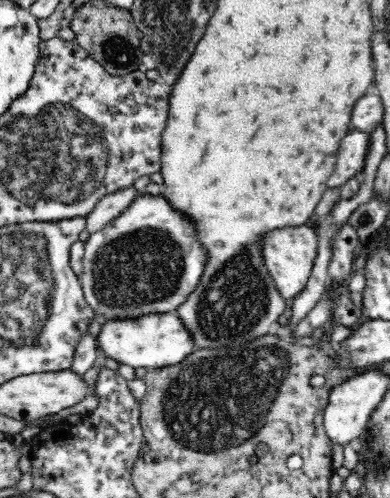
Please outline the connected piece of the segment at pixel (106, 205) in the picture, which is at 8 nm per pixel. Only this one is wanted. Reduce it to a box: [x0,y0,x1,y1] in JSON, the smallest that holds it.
[86,185,141,234]

